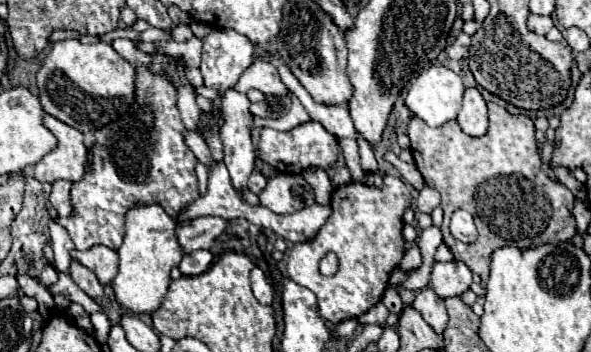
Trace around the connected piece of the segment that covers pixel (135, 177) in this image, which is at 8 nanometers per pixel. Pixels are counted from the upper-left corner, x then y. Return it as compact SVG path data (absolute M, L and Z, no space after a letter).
M136 65L134 87L130 113L118 117L104 129L94 131L84 179L70 189L72 217L60 217L56 211L50 211L50 219L66 229L74 247L80 251L94 245L104 245L116 251L126 233L126 213L134 205L162 205L176 221L182 209L200 197L194 171L198 159L184 141L186 127L176 105L176 87L168 75L154 73L146 65Z

